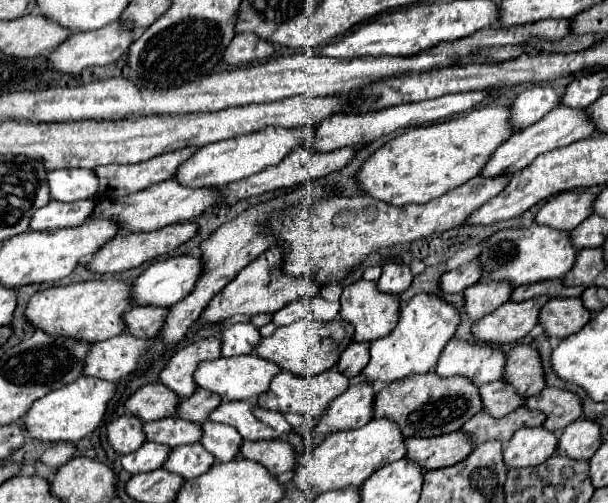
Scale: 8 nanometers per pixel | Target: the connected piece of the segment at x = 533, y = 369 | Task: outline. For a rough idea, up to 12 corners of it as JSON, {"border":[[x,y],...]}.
{"border":[[517,344],[507,352],[503,380],[521,398],[545,388],[535,348]]}

